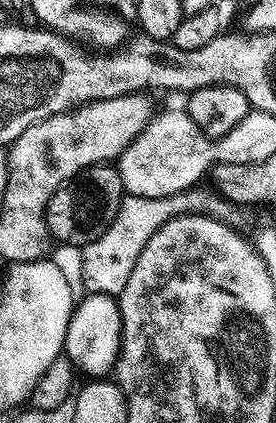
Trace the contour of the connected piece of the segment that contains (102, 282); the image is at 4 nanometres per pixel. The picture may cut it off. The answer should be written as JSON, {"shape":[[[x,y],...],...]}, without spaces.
{"shape":[[[124,196],[122,207],[110,227],[82,248],[83,277],[88,294],[101,293],[117,297],[124,290],[141,251],[158,231],[155,228],[155,198]]]}

